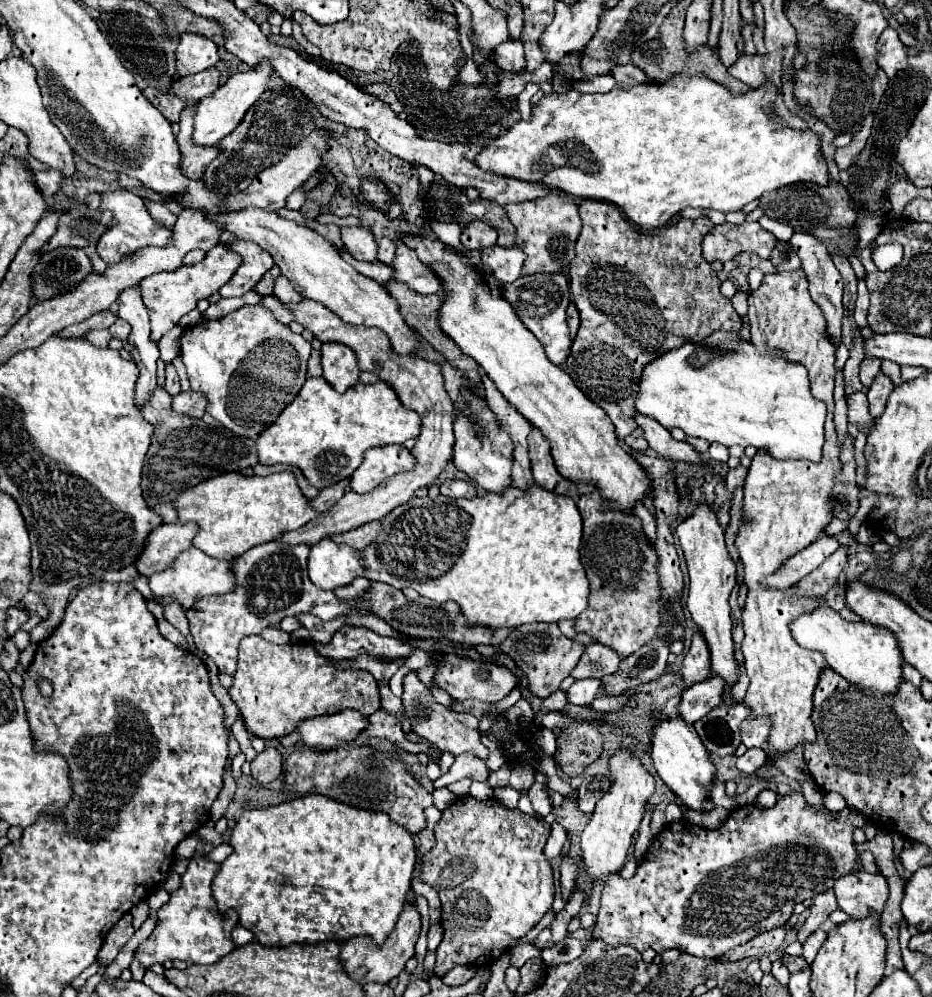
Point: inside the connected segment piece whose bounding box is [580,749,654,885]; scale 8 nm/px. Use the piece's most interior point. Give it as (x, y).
(604, 843)

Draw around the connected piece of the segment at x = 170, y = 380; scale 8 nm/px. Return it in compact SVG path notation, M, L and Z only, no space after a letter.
M166 365L166 385L164 385L164 389L166 389L168 393L172 393L172 395L178 395L178 393L180 393L178 375L176 375L176 371L174 371L172 365Z

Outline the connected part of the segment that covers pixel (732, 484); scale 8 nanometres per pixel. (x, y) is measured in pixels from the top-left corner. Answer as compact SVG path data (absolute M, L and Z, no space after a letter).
M738 465L736 469L730 469L728 475L726 475L726 487L728 487L728 491L734 491L736 487L742 487L744 479L746 479L746 473L748 473L748 469L742 467L742 465Z

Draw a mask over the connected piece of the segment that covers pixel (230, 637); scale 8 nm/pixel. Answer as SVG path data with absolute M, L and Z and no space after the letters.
M270 541L252 547L244 555L232 561L232 573L236 575L236 587L228 595L210 595L198 599L190 609L186 609L188 627L194 637L194 645L204 651L220 671L236 671L236 649L242 637L258 635L264 627L278 627L288 615L310 613L322 621L330 621L350 611L360 611L358 599L338 601L332 591L320 591L308 579L306 559L310 555L308 545L284 547L280 541Z

